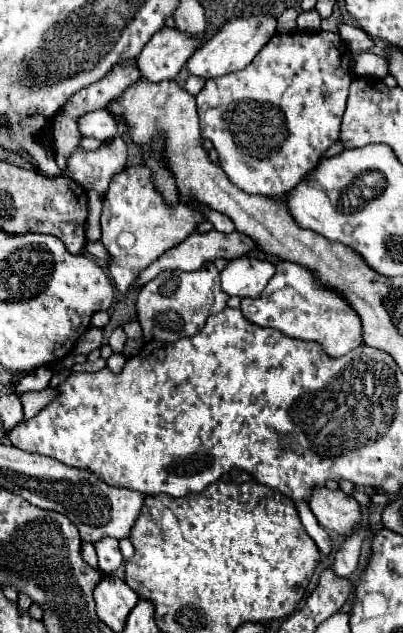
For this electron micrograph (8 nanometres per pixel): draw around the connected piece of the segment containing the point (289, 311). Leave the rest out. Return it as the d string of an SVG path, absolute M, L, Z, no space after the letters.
M279 261L277 273L267 283L259 299L241 299L241 313L247 321L259 327L279 329L287 337L301 341L315 341L329 357L343 357L351 349L363 345L361 339L361 321L349 303L331 289L325 289L305 267Z

